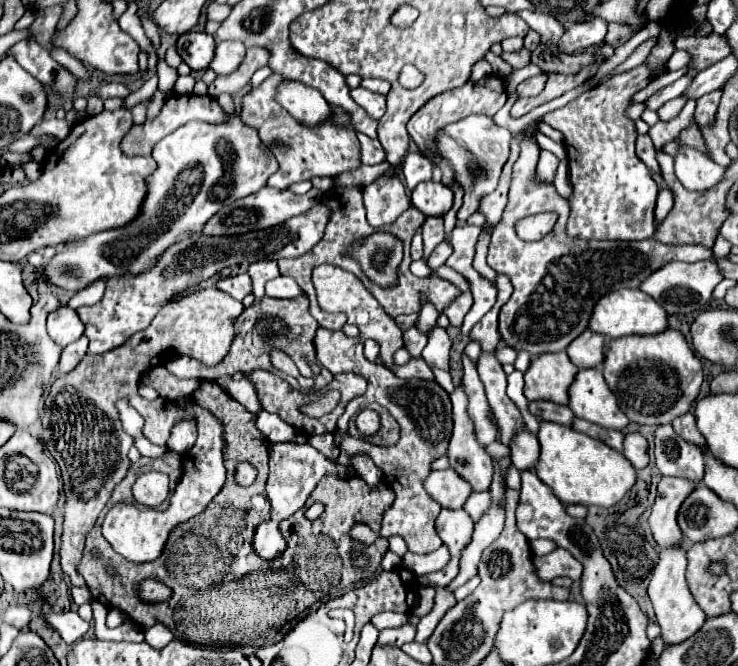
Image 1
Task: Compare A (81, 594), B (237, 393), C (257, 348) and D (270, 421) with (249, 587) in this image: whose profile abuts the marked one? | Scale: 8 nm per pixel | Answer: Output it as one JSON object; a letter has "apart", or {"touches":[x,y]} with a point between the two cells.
{"A":{"touches":[89,590]},"B":{"touches":[239,403]},"C":{"touches":[208,380]},"D":{"touches":[260,431]}}

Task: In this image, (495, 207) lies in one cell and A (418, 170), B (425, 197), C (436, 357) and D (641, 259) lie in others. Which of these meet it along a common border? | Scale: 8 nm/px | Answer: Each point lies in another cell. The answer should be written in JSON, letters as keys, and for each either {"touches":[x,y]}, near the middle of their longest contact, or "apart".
{"A":"apart","B":"apart","C":"apart","D":{"touches":[511,178]}}

